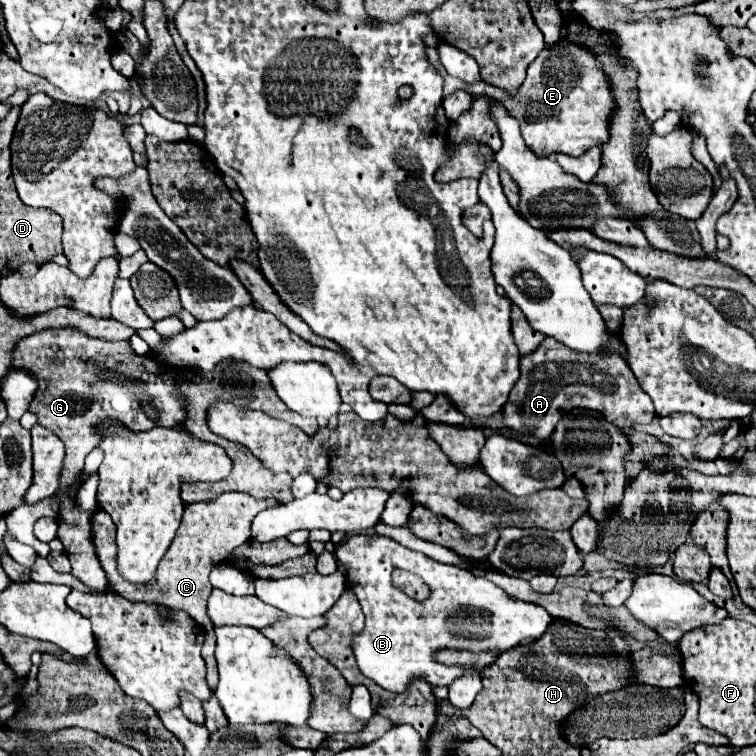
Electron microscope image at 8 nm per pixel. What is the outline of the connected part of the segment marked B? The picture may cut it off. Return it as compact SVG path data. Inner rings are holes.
M348 536L338 544L336 558L346 564L346 588L356 594L366 616L366 626L352 638L358 670L392 694L402 694L414 680L426 680L430 686L448 686L462 670L436 664L434 654L438 650L510 650L542 638L554 622L542 606L510 598L494 582L474 576L470 570L436 562L388 536ZM394 568L404 568L424 578L430 588L428 600L418 602L398 590L390 576Z

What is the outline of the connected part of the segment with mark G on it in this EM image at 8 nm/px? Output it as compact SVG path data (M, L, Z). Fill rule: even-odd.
M70 328L44 330L24 338L14 348L10 368L22 368L38 380L38 390L30 404L30 412L38 416L38 424L58 434L66 446L58 488L58 494L62 494L62 506L58 510L58 540L64 544L70 558L72 576L92 590L104 590L108 588L108 578L98 562L98 554L94 554L94 542L90 542L92 514L76 508L78 478L84 468L84 458L104 438L100 426L108 420L122 422L122 426L134 432L144 432L158 426L176 428L184 420L184 410L182 402L174 396L178 386L174 372L158 364L152 356L140 358L132 354L128 340L94 340Z

